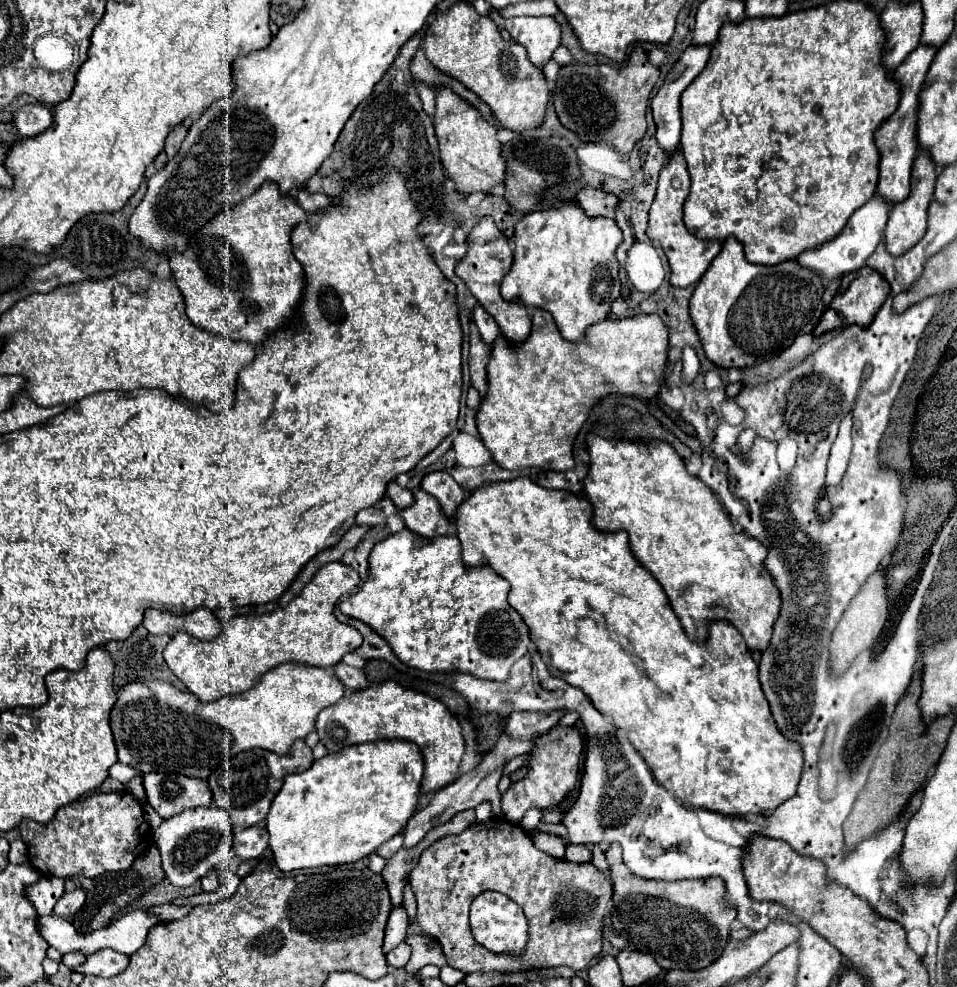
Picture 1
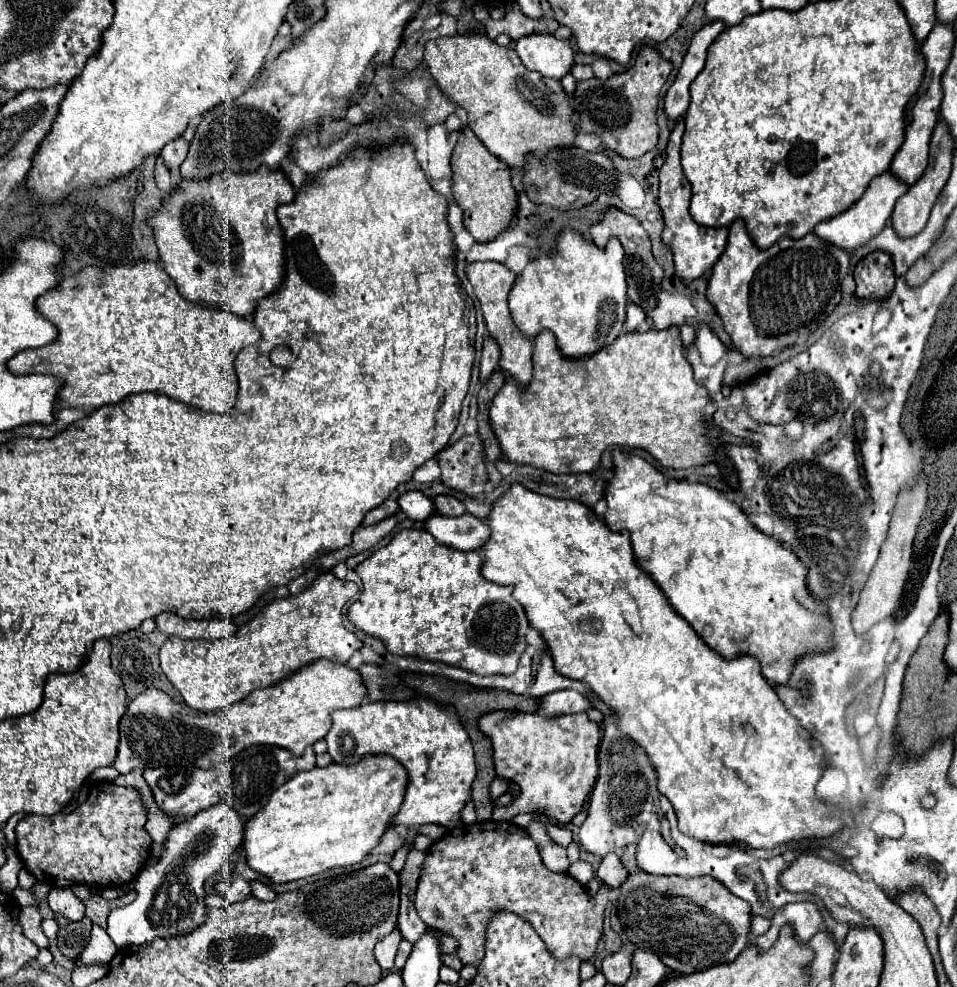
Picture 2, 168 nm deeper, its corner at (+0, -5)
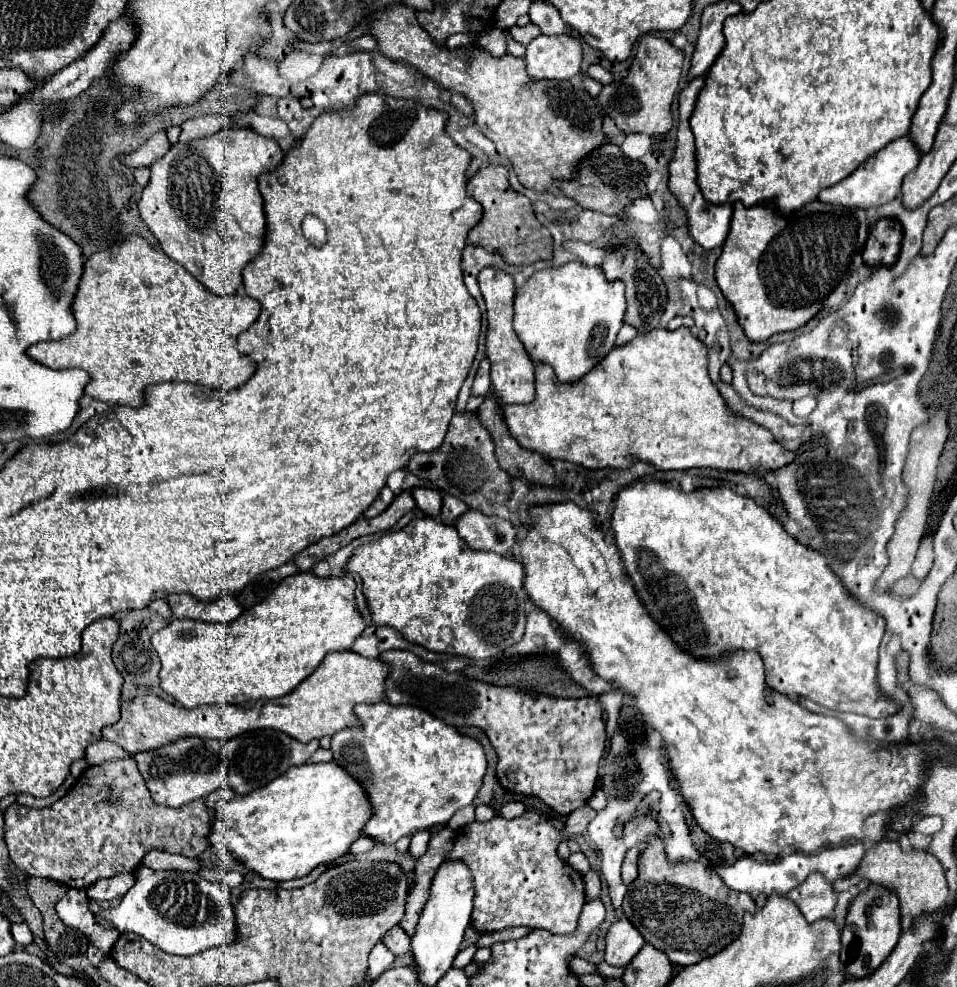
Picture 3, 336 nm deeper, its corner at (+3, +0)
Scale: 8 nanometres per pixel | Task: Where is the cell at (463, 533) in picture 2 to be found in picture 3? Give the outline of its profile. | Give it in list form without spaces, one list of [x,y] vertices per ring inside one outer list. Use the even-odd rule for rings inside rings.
[[[468,510],[456,520],[456,528],[472,550],[510,556],[516,546],[514,524],[498,516],[484,516],[480,510]]]

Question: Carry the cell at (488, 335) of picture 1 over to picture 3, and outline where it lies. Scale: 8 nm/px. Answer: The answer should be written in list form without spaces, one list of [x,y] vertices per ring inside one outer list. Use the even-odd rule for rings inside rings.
[[[484,358],[478,366],[474,386],[472,386],[472,396],[486,396],[486,392],[490,392],[490,362],[488,362],[488,358]]]

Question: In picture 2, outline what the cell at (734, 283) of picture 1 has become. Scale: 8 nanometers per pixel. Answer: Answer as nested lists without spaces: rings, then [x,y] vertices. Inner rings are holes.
[[[735,221],[729,227],[727,247],[713,267],[707,285],[707,301],[715,307],[715,313],[723,321],[723,329],[731,337],[733,347],[739,349],[745,359],[771,357],[775,351],[791,347],[799,337],[799,329],[801,335],[813,333],[819,323],[823,323],[825,317],[835,309],[835,305],[841,301],[841,283],[849,271],[849,259],[849,253],[815,241],[813,233],[805,235],[803,239],[781,237],[773,247],[761,251],[755,249],[755,243],[747,237],[743,223]]]

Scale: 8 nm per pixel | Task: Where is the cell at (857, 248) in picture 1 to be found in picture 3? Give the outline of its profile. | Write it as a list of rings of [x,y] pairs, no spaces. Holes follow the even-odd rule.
[[[900,136],[896,140],[892,140],[888,146],[884,146],[880,152],[872,154],[870,158],[864,160],[864,164],[860,164],[848,178],[844,178],[842,182],[824,188],[818,198],[830,204],[840,204],[840,206],[848,206],[848,208],[872,208],[872,206],[880,206],[886,200],[894,200],[896,196],[900,196],[900,186],[902,180],[908,172],[912,172],[920,162],[920,150],[918,146],[912,142],[912,138]]]

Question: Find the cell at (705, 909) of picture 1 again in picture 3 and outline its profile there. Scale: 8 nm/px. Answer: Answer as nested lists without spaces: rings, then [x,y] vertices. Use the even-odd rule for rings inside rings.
[[[652,836],[652,840],[648,840],[644,856],[640,856],[640,874],[634,880],[634,884],[628,888],[622,908],[624,908],[624,914],[628,918],[632,918],[632,924],[646,938],[646,942],[652,944],[654,948],[658,948],[660,952],[668,954],[672,964],[690,966],[690,964],[696,964],[696,962],[724,950],[730,942],[734,942],[738,938],[744,914],[756,912],[756,904],[754,904],[752,896],[728,888],[712,867],[712,862],[704,857],[699,862],[696,860],[670,862],[664,852],[664,842],[654,836]]]

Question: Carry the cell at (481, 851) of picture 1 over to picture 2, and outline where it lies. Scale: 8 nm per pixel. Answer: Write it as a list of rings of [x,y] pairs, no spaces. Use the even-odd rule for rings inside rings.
[[[477,821],[473,825],[457,825],[449,829],[441,839],[437,839],[429,849],[427,857],[421,867],[417,893],[415,893],[415,909],[421,921],[427,927],[439,929],[441,933],[453,937],[457,941],[455,955],[461,959],[463,965],[479,967],[483,959],[483,945],[485,945],[485,923],[493,911],[513,911],[527,919],[543,943],[547,945],[549,953],[565,961],[569,957],[579,957],[581,961],[589,961],[595,951],[597,943],[603,933],[603,911],[607,907],[607,899],[603,895],[591,895],[587,889],[575,881],[567,873],[553,873],[549,871],[537,851],[537,845],[527,835],[525,829],[513,823],[499,823],[499,821]]]

